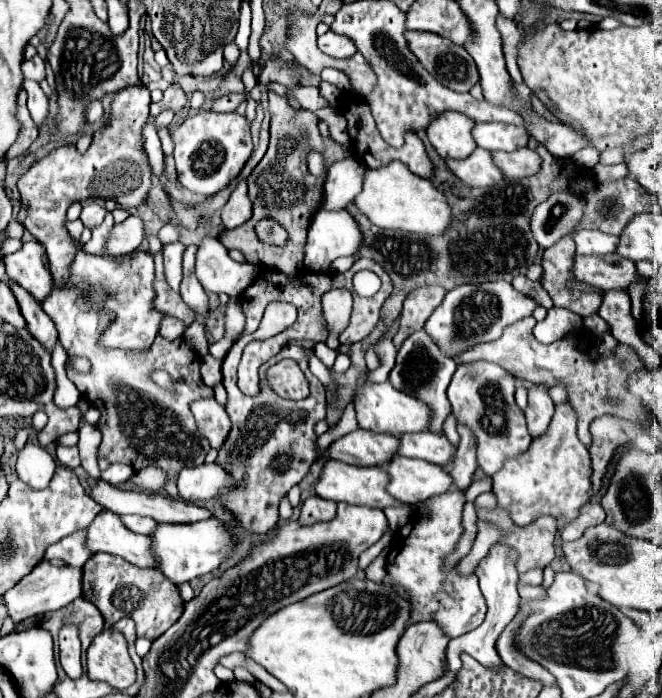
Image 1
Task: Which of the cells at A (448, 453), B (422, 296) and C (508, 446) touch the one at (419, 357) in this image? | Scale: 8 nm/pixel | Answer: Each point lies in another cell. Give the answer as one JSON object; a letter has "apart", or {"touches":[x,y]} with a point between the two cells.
{"A":{"touches":[435,431]},"B":{"touches":[408,338]},"C":{"touches":[447,387]}}

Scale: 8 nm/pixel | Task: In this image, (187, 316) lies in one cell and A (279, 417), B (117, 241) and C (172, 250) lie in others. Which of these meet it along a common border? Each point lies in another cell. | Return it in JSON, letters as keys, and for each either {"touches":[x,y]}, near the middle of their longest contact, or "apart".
{"A":"apart","B":"apart","C":{"touches":[165,275]}}

